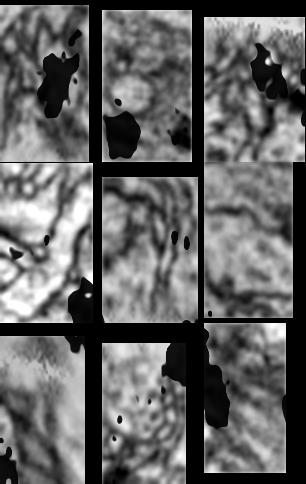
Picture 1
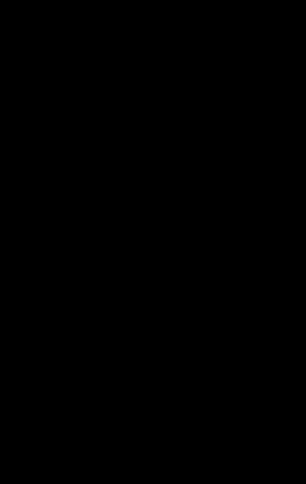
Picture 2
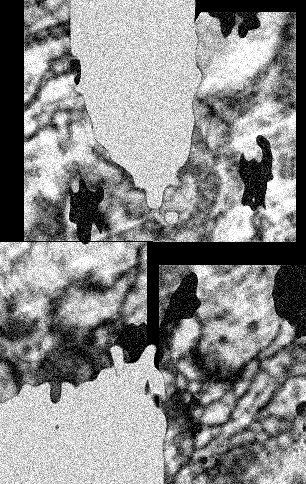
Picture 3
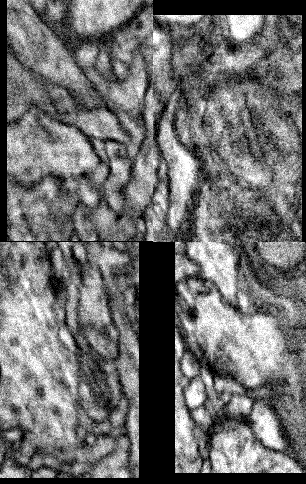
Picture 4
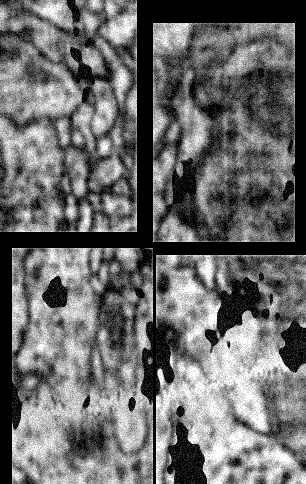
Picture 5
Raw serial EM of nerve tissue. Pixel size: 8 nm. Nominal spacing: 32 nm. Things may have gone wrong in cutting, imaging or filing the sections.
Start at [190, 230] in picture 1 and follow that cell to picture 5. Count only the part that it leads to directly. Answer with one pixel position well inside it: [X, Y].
[127, 254]

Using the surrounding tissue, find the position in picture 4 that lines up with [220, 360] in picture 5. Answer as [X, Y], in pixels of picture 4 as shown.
[250, 372]

